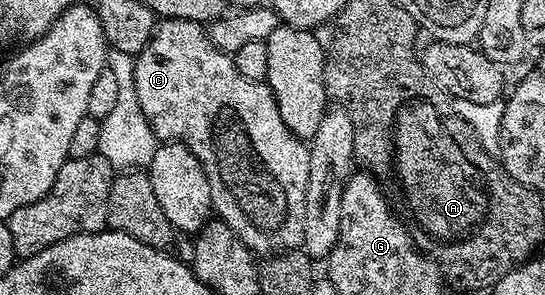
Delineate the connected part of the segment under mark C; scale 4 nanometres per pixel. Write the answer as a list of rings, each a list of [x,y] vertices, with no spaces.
[[[170,17],[158,20],[152,33],[149,34],[149,42],[143,47],[141,53],[136,54],[133,62],[133,78],[135,79],[135,95],[139,99],[139,107],[143,107],[143,115],[147,119],[147,123],[151,127],[151,131],[155,131],[158,142],[164,143],[167,141],[181,141],[191,151],[191,155],[195,155],[195,159],[199,159],[199,163],[203,167],[203,171],[207,175],[207,183],[211,183],[211,199],[213,200],[213,213],[220,220],[227,223],[227,227],[231,227],[231,231],[235,231],[235,235],[239,235],[239,239],[248,249],[252,249],[257,255],[272,255],[274,253],[284,253],[286,249],[295,249],[301,245],[303,239],[303,211],[305,210],[305,200],[307,199],[307,175],[311,175],[311,155],[309,154],[309,146],[300,137],[296,137],[289,128],[287,123],[283,123],[283,115],[279,115],[279,107],[275,103],[273,93],[269,90],[268,84],[265,81],[252,81],[251,79],[243,79],[243,75],[239,75],[239,71],[235,67],[232,56],[223,51],[216,49],[211,43],[206,26],[199,21],[191,19],[171,19]]]

